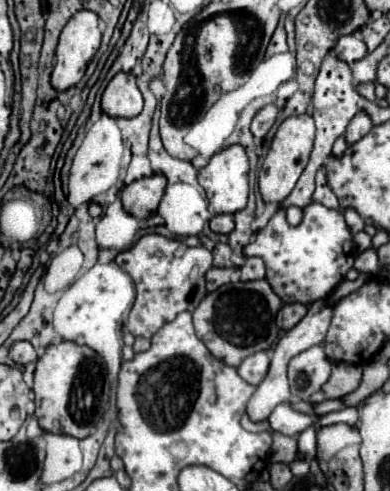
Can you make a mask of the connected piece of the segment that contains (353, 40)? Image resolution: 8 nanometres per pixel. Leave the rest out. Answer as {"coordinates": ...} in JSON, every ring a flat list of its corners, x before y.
{"coordinates":[[345,35,345,37,339,37,333,53,345,63,353,63,367,55,367,45,363,43,363,39,359,39,359,35]]}

